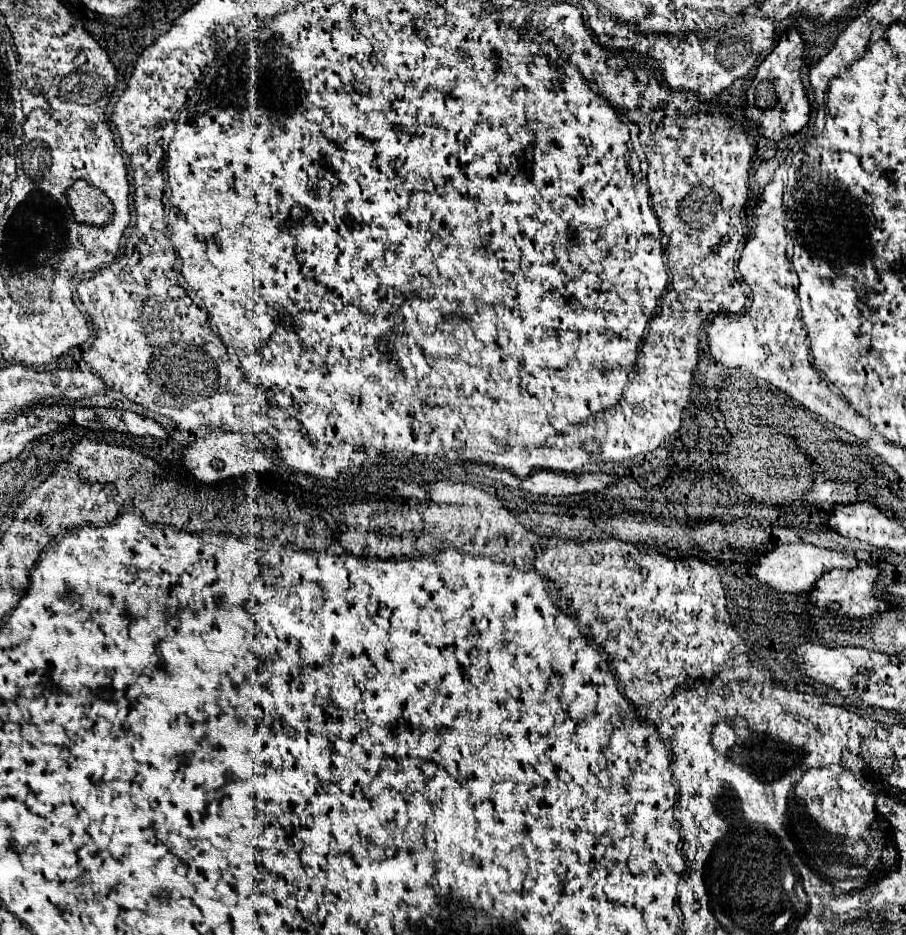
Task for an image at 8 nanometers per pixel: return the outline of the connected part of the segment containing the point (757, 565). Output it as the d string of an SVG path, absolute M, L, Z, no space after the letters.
M794 542L794 544L780 544L770 548L758 562L754 562L752 568L752 576L776 590L776 592L788 592L788 594L800 594L800 592L808 592L814 588L814 584L818 582L818 578L826 572L830 572L832 568L856 568L858 560L844 554L844 552L834 552L834 550L824 550L812 544L804 544L804 542Z

